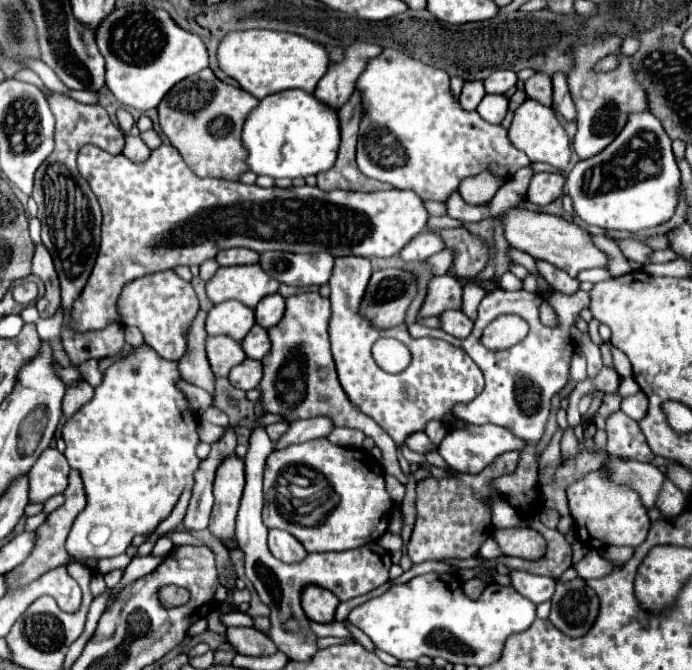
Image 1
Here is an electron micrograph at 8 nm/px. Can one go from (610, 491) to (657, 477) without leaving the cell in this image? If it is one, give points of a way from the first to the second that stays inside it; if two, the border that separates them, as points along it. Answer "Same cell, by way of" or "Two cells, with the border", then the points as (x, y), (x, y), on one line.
Two cells, with the border (602, 468), (608, 468), (611, 477), (616, 482), (630, 485), (633, 489), (636, 489), (643, 500), (643, 505), (648, 510)

